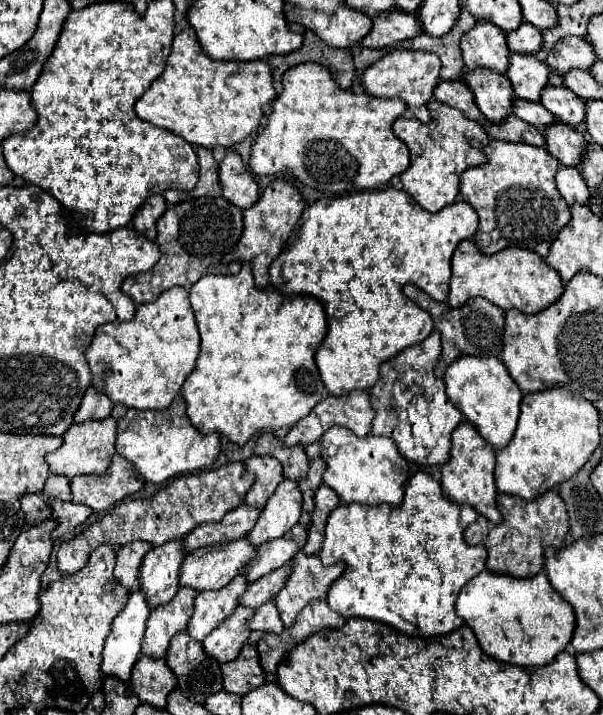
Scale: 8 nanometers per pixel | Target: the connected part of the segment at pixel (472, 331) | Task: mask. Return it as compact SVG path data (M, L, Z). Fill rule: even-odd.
M406 285L404 287L404 295L408 299L412 299L418 307L422 307L424 311L428 311L434 319L434 327L440 331L442 335L442 355L436 367L436 375L444 377L446 367L456 361L462 355L476 355L476 357L498 357L502 355L502 335L504 335L504 311L500 307L496 307L494 303L482 299L482 297L474 297L468 299L462 307L452 309L448 303L438 303L434 301L430 295L426 295L422 289L418 289L416 285ZM480 335L482 335L482 347L480 347Z

